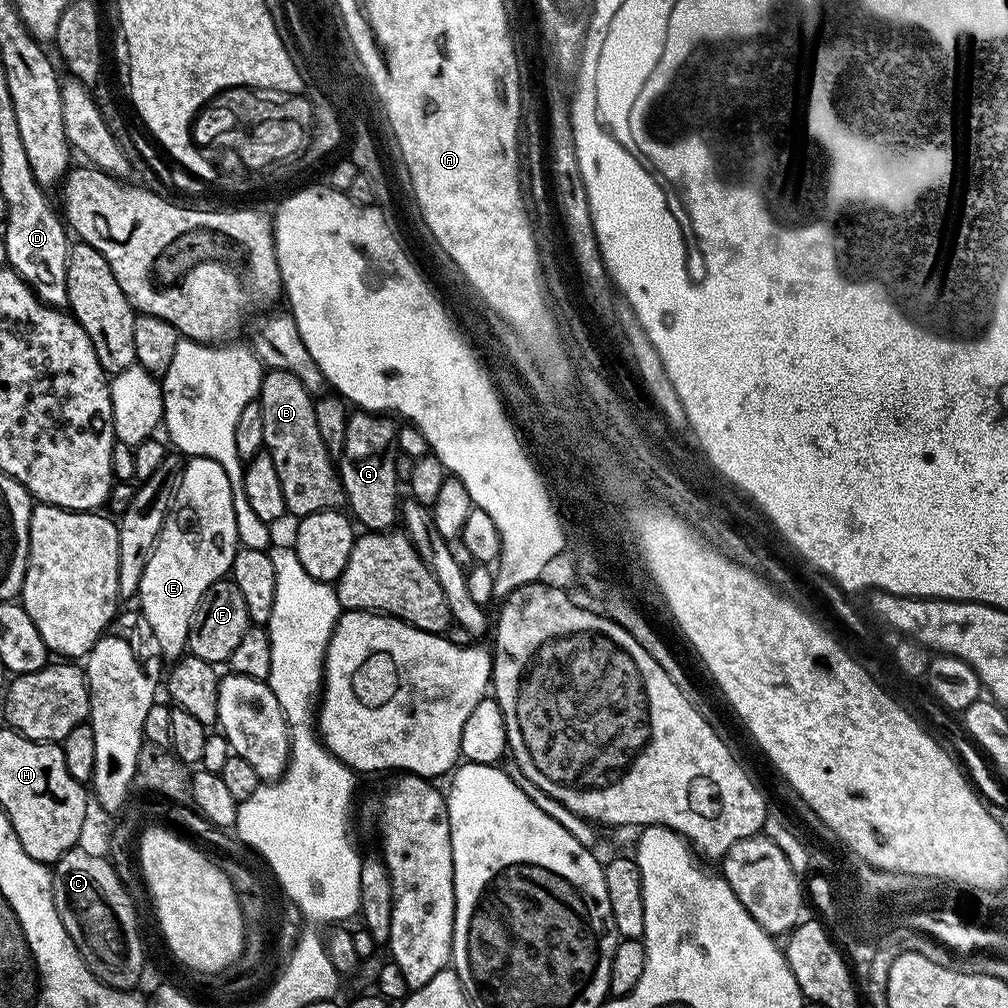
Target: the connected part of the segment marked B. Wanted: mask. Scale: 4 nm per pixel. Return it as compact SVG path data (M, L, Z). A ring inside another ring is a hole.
M273 368L265 371L264 380L260 383L259 402L262 406L262 427L264 429L264 448L270 454L270 458L274 458L274 470L278 470L278 482L282 482L282 498L286 498L286 506L288 512L293 517L299 518L301 516L309 516L318 510L326 510L327 508L339 509L345 503L344 487L340 485L340 478L338 475L337 465L334 463L334 457L326 450L326 446L322 446L322 434L318 434L318 418L314 418L314 410L316 405L314 403L313 393L306 390L306 386L298 378L294 378L294 374L290 374L286 370L278 370Z

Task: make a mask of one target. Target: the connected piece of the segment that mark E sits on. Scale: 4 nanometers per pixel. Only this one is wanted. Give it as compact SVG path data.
M201 456L191 457L180 469L180 479L177 483L175 493L172 497L172 507L168 509L168 516L164 519L162 530L156 539L154 550L150 554L150 562L146 562L146 571L142 574L142 582L140 583L140 591L138 593L138 601L140 600L140 612L144 615L144 620L148 623L148 628L152 631L152 636L156 639L156 644L160 647L162 655L168 659L168 662L175 662L185 655L188 646L188 631L192 625L194 614L198 610L198 602L202 602L202 594L206 594L206 590L215 580L225 579L232 571L232 563L236 557L236 549L240 536L240 528L236 525L236 500L238 504L238 496L234 493L234 486L230 482L230 478L226 478L226 470L222 470L222 466L218 466L218 462L214 462L214 458L202 458Z

